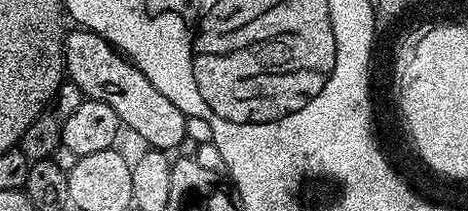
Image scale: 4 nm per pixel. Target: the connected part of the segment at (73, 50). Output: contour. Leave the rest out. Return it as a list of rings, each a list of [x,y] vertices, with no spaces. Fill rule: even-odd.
[[[72,28],[65,33],[64,68],[67,81],[78,84],[85,99],[93,98],[102,104],[110,104],[110,108],[114,108],[114,112],[118,112],[121,123],[127,129],[138,132],[144,143],[151,149],[172,152],[175,146],[183,144],[184,133],[187,132],[188,125],[190,125],[186,115],[177,106],[170,104],[170,100],[166,100],[166,96],[162,96],[162,92],[158,92],[158,88],[154,88],[154,84],[150,84],[150,80],[146,80],[144,73],[132,61],[125,58],[105,38],[97,36],[93,30]]]

